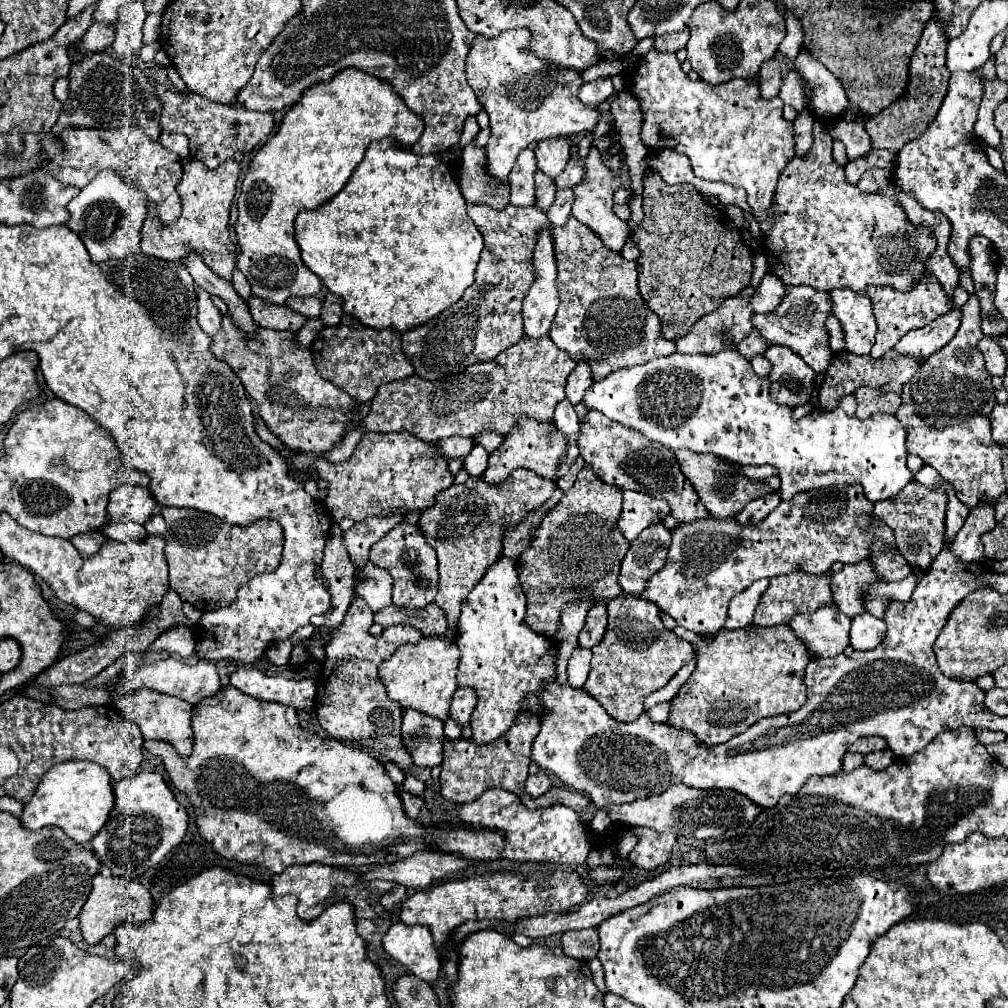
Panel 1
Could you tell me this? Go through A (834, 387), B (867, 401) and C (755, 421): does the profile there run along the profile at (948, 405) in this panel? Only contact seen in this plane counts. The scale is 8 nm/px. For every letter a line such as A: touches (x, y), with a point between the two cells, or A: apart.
A: touches (911, 378)
B: touches (900, 404)
C: touches (905, 431)

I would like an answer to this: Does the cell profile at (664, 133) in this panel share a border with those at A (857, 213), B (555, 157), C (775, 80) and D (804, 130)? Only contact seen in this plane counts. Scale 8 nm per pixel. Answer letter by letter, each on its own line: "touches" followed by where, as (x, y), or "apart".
A: touches (774, 191)
B: apart
C: touches (761, 94)
D: touches (794, 138)

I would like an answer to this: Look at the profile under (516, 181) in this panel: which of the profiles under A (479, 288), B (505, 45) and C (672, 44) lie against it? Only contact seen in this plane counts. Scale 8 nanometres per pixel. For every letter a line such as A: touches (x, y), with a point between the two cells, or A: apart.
A: touches (521, 206)
B: touches (514, 163)
C: apart

